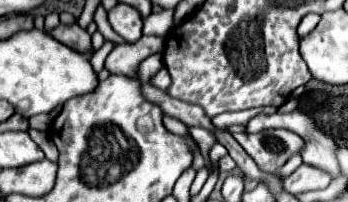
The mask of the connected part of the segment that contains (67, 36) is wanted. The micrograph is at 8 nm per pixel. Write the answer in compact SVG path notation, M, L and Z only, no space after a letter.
M60 23L58 27L50 29L48 35L56 37L56 41L68 45L70 49L74 49L78 53L88 53L90 51L90 35L78 23L72 23L72 25Z

